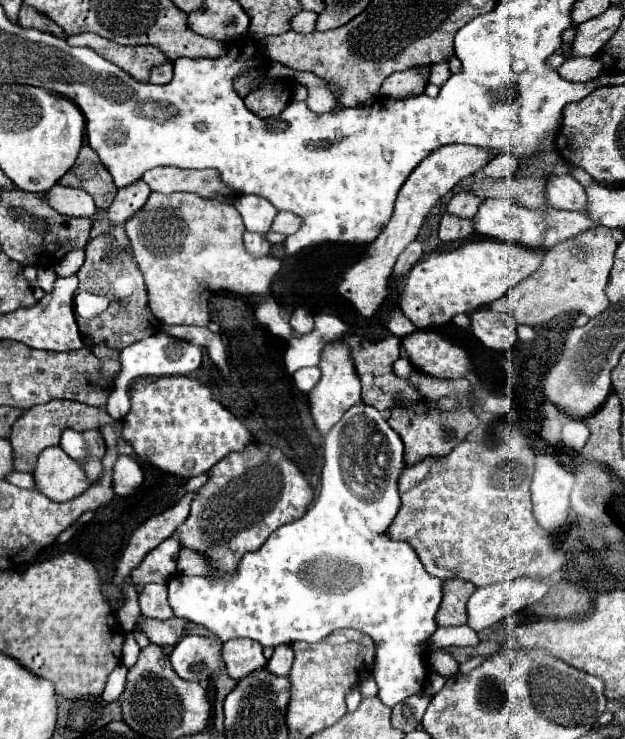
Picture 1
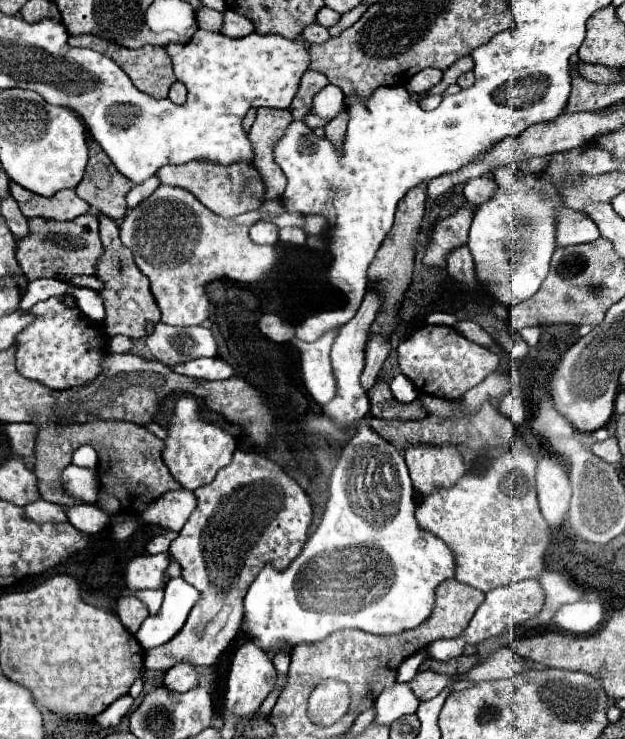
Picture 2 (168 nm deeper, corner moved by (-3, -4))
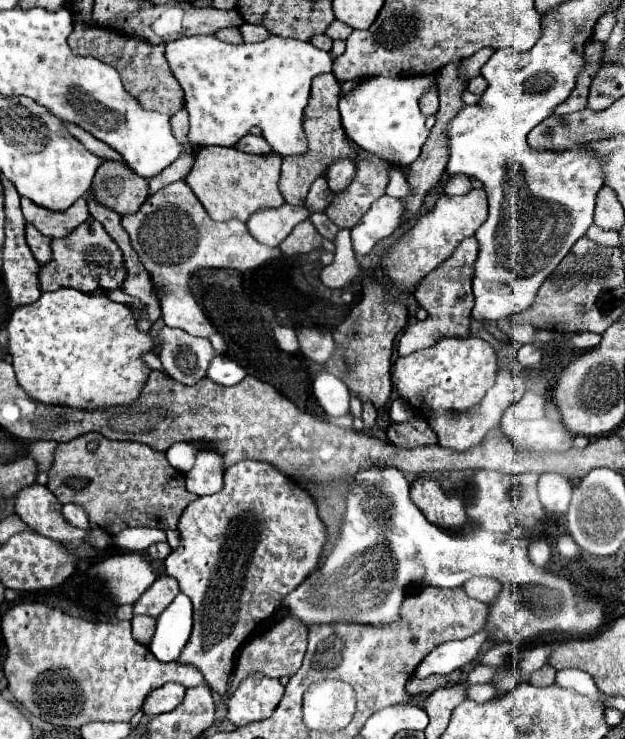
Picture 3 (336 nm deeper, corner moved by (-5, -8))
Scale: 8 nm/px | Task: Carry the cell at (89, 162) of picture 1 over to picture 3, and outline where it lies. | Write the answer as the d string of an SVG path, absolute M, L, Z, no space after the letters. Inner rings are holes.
M103 161L95 173L89 195L119 215L135 213L149 197L147 179L135 175L121 161Z

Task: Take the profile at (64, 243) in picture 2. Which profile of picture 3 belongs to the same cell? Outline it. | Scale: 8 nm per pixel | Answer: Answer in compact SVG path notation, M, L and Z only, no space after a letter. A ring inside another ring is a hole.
M89 219L81 223L71 235L63 239L51 239L51 261L39 269L39 287L41 291L55 291L61 287L73 287L77 291L109 291L119 289L123 283L123 255L115 241L105 233L99 221Z

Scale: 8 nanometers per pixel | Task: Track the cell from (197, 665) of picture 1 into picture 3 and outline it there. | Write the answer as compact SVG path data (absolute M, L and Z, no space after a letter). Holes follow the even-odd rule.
M165 683L163 687L155 689L149 699L143 703L143 711L147 715L159 715L173 711L185 697L185 687L181 683Z

